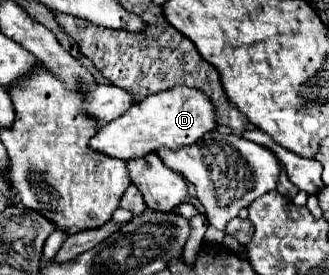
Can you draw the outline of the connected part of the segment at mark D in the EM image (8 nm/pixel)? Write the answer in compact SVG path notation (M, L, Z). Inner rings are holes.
M173 87L155 93L151 97L145 97L143 101L137 101L119 119L103 125L89 141L89 145L109 157L133 159L133 157L145 157L147 153L155 151L159 145L177 149L181 145L195 143L215 127L217 127L215 105L213 101L209 101L209 97L203 91L189 87Z

